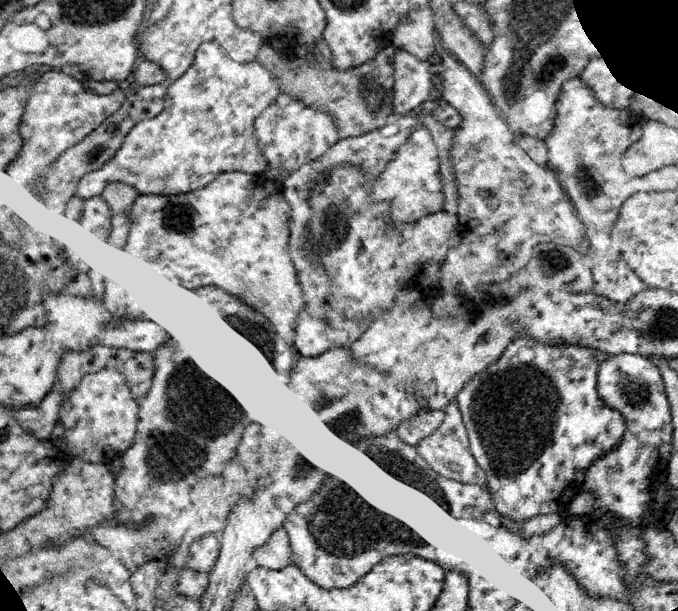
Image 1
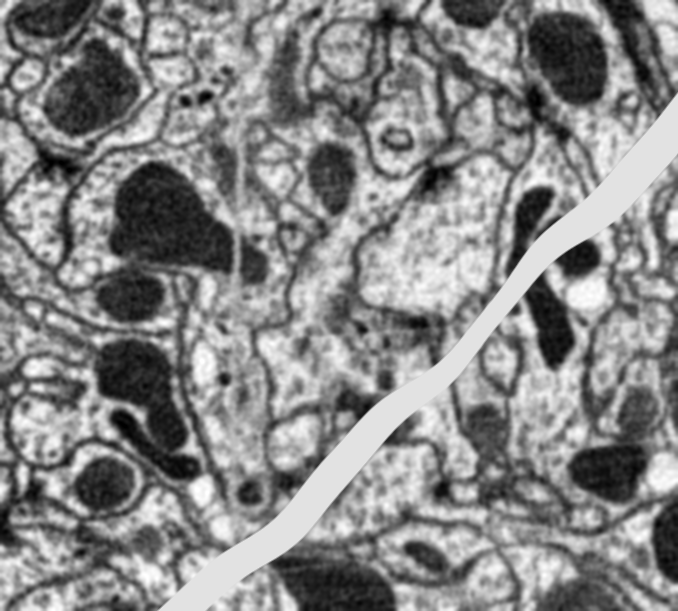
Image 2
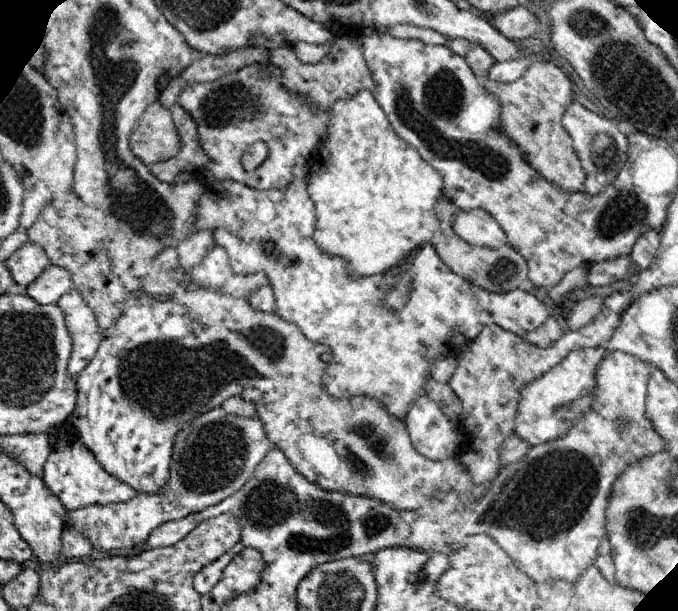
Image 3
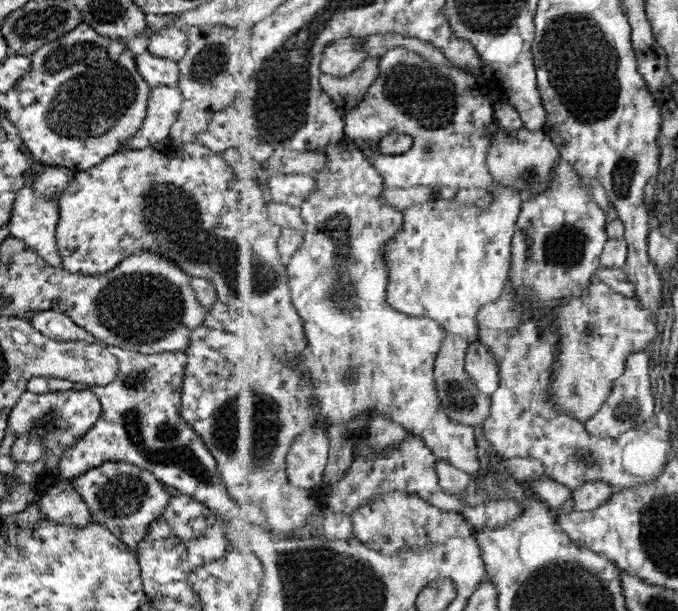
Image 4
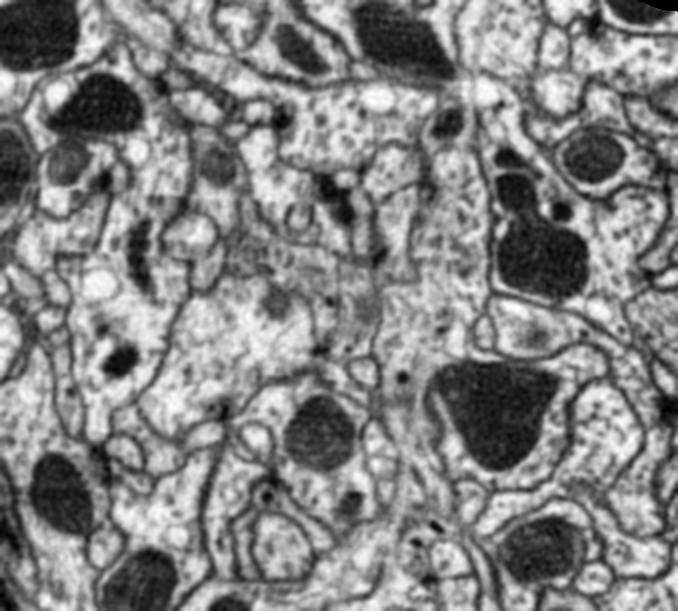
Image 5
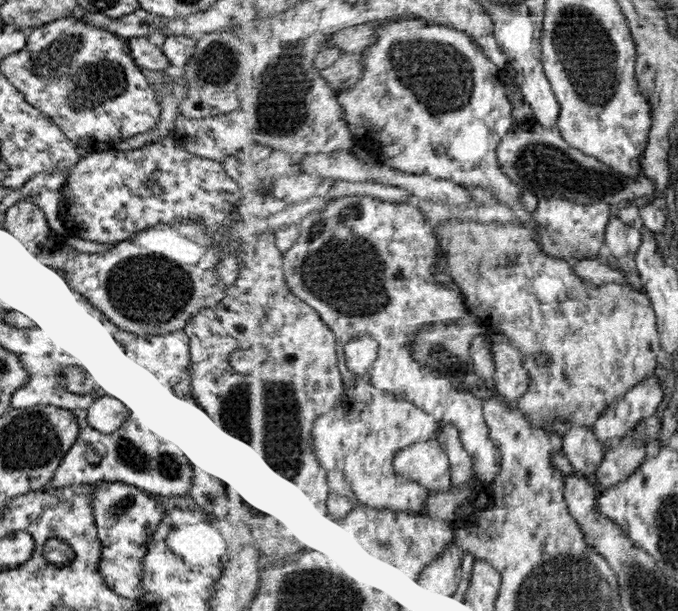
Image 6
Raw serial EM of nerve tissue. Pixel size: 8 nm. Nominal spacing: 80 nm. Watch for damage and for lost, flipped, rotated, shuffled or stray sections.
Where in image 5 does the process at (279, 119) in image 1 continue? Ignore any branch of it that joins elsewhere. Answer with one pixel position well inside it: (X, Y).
(185, 237)

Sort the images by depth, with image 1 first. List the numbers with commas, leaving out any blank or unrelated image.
1, 5, 2, 3, 4, 6

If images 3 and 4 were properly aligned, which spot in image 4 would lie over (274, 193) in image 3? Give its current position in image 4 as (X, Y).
(382, 183)

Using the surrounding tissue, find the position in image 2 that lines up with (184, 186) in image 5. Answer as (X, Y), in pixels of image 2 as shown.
(520, 405)

